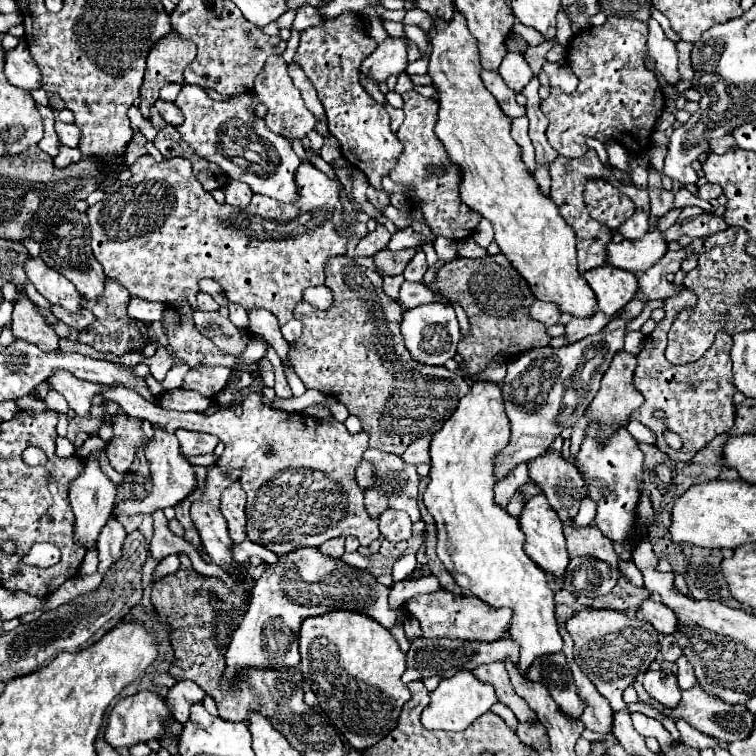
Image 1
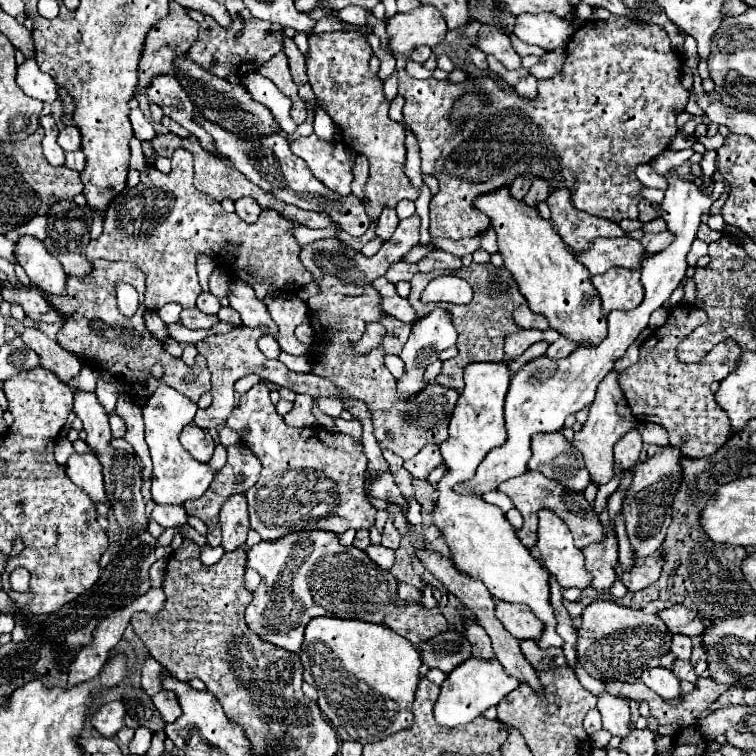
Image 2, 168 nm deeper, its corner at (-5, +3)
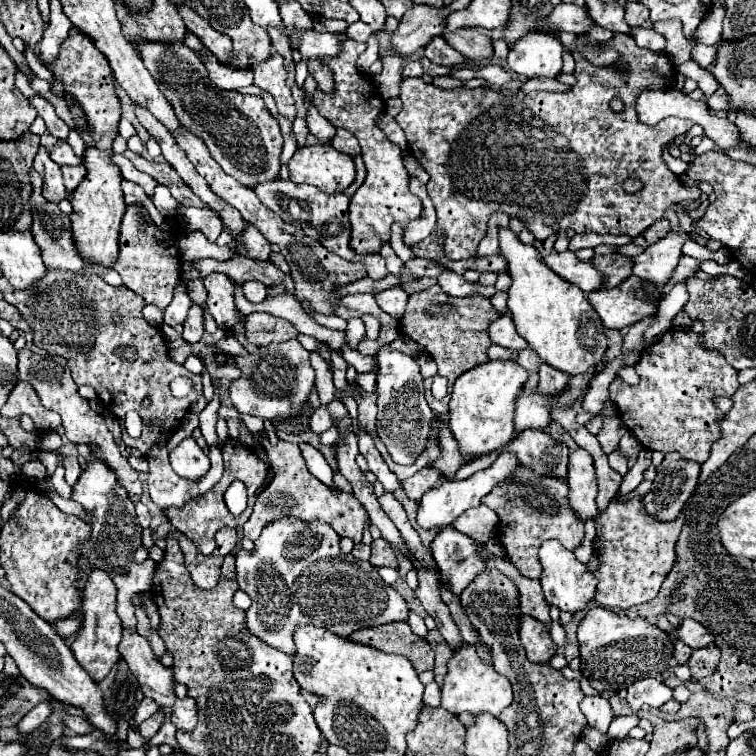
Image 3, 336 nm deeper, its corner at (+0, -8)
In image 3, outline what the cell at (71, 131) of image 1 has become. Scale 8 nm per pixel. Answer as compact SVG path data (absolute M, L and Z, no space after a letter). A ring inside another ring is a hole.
M57 141L55 143L55 147L51 149L51 159L57 165L79 165L81 163L81 159L73 153L73 149L67 141Z

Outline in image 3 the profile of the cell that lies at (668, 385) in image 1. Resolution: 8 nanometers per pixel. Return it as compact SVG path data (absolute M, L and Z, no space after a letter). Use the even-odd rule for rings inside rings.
M669 329L655 345L643 349L635 365L641 381L631 387L615 379L609 387L621 421L651 451L679 451L685 459L703 463L711 455L711 445L721 439L719 419L725 417L713 403L715 397L733 397L739 389L737 369L717 351L701 349L699 337L691 329Z

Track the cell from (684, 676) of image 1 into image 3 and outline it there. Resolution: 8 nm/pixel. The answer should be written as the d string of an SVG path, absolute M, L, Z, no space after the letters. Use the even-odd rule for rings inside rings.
M717 647L697 649L697 651L693 651L693 655L689 659L689 667L691 667L691 673L695 679L703 679L717 671L719 661L721 661L721 651Z

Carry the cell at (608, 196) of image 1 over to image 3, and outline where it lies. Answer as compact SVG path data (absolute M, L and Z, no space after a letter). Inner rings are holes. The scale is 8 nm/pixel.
M617 33L609 43L603 43L605 49L613 49L619 51L623 55L623 59L629 63L627 71L617 71L613 67L593 67L589 61L585 61L579 53L575 53L575 77L577 77L577 83L573 85L573 91L569 93L549 93L549 91L531 91L531 93L525 93L525 91L509 91L509 89L483 89L483 87L477 87L477 89L467 89L467 87L461 87L461 89L439 89L435 85L427 85L423 79L403 79L401 81L401 101L403 101L403 109L401 113L395 117L395 121L399 123L399 127L403 129L405 137L407 137L407 143L409 143L409 149L413 153L413 157L421 163L421 167L431 175L431 181L427 183L427 191L429 191L429 197L433 199L433 205L437 209L437 225L439 229L445 233L445 257L451 259L451 261L461 261L461 259L471 259L477 255L477 247L479 247L479 241L485 237L487 233L487 221L493 213L501 211L501 213L507 213L509 217L515 217L519 219L533 235L535 239L545 239L549 235L557 235L559 231L567 231L567 229L573 229L575 233L611 233L611 235L629 235L629 237L637 237L641 235L647 227L651 227L655 221L659 221L665 211L671 207L671 203L679 203L683 205L685 201L697 201L701 191L699 189L687 189L679 177L675 173L669 171L669 167L665 165L663 161L663 147L667 143L671 143L675 137L687 133L693 123L691 121L685 121L685 119L679 119L679 117L667 117L663 119L661 123L657 123L655 127L649 127L649 125L643 125L637 117L637 111L635 111L635 99L637 95L643 91L643 89L649 89L649 87L671 87L673 83L673 77L675 77L675 69L671 65L671 61L667 59L667 55L663 53L653 53L649 49L641 49L635 45L635 39L631 39L629 35L621 35ZM613 97L621 97L625 109L621 113L613 113L611 107L609 107L609 101ZM631 175L637 175L641 181L643 181L643 191L639 191L637 195L629 195L625 191L621 191L621 183L631 177Z

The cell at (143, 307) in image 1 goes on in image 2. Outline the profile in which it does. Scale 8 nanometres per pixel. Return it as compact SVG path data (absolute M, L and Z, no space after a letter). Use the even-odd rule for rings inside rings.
M166 304L166 306L162 306L160 310L156 310L156 314L158 314L166 324L180 322L180 312L182 312L182 306L180 306L180 304Z

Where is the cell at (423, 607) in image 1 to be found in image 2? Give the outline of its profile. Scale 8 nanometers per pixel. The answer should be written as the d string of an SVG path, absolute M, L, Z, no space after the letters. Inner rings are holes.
M498 602L496 604L496 618L504 624L504 628L518 640L526 638L540 638L544 624L536 620L532 610L522 604L508 604L508 602Z

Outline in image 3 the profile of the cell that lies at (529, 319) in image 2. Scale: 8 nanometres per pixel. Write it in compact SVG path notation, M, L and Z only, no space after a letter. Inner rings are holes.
M501 315L499 319L495 319L491 323L491 327L487 329L487 333L489 333L489 339L495 345L501 345L501 347L505 347L509 351L527 349L527 341L517 335L515 325L513 325L513 319L509 315Z

